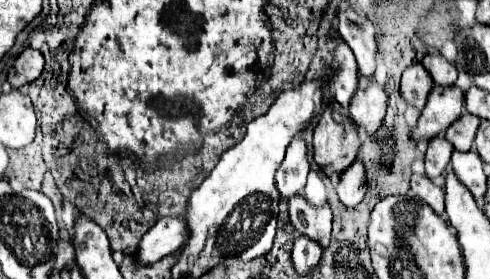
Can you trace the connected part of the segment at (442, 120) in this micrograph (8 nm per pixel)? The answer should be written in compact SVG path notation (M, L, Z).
M436 86L420 114L418 124L412 128L412 140L432 140L446 132L446 128L458 120L464 112L464 92L458 86Z

